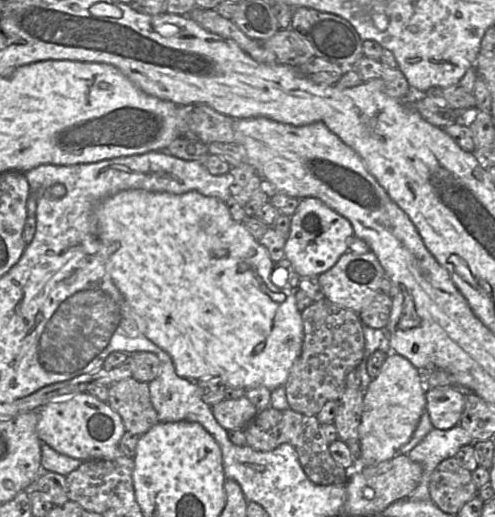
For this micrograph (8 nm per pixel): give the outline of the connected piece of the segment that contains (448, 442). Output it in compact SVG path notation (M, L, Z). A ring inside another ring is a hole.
M460 425L448 430L433 428L426 437L416 445L407 455L421 464L423 474L419 485L410 494L413 500L429 500L429 482L435 468L445 459L455 457L464 445L473 445L474 439Z

